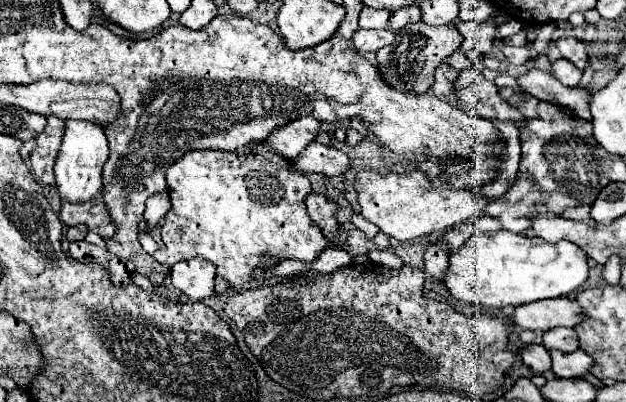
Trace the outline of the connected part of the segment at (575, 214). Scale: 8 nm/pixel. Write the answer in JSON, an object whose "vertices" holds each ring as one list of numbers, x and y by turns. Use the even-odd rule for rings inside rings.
{"vertices":[[581,206,581,208,571,208,571,210,567,210,565,214,563,214,563,218,571,218,571,220,579,220,579,222,585,222,585,224,589,224,591,227,596,227,596,222,591,220,591,216,589,216,589,206]]}

